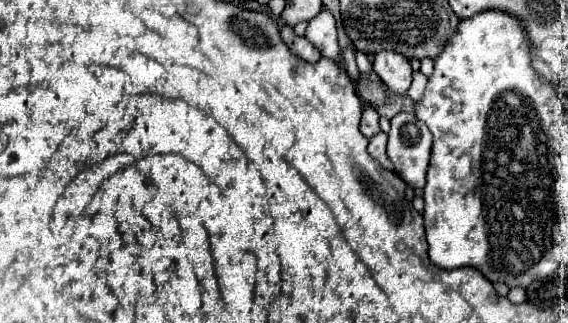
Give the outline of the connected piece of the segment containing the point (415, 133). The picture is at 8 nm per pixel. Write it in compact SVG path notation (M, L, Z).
M400 112L390 120L390 132L388 132L388 158L394 164L394 172L412 188L424 188L428 160L430 160L430 148L432 148L432 134L418 120L414 114Z

